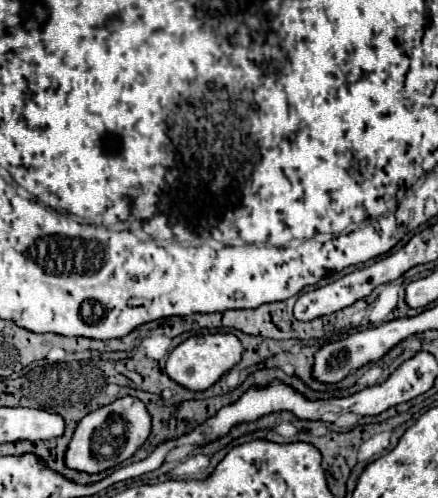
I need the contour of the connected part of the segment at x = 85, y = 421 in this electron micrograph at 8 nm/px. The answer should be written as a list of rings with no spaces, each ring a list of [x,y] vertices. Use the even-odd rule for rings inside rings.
[[[118,398],[116,402],[102,406],[82,418],[74,430],[74,436],[64,454],[64,464],[78,472],[100,474],[108,468],[114,468],[128,460],[138,446],[146,442],[150,434],[150,414],[138,398]]]

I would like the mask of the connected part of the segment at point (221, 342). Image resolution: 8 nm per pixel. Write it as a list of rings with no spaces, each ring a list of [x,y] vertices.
[[[234,334],[190,336],[170,352],[166,362],[166,372],[180,386],[192,392],[202,392],[208,390],[214,382],[218,382],[224,372],[234,368],[240,362],[240,358],[242,358],[242,344]]]

